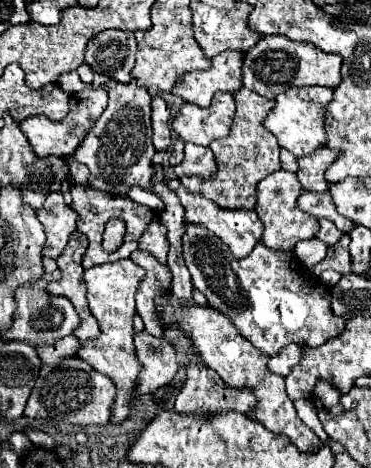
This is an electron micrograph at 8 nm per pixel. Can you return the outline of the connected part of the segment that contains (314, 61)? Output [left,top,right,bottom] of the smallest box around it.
[243,36,341,98]

